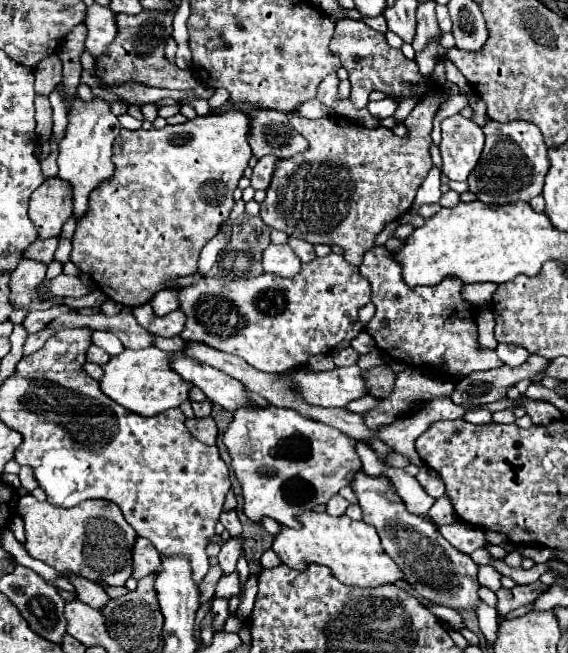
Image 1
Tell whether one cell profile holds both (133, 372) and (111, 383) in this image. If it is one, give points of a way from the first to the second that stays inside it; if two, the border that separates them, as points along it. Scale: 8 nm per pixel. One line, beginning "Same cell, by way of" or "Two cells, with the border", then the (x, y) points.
Same cell, by way of (114, 381)

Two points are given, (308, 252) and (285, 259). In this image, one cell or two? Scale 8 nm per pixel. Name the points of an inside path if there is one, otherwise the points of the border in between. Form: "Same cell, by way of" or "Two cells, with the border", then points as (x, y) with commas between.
Two cells, with the border (287, 244), (290, 246), (290, 249), (294, 251), (294, 253), (300, 258), (300, 261), (303, 262)

